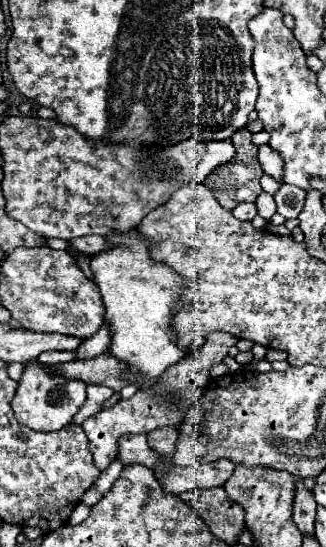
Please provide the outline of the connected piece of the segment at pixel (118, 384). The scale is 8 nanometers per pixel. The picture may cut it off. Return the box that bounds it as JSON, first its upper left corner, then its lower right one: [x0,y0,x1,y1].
[52,354,128,392]

